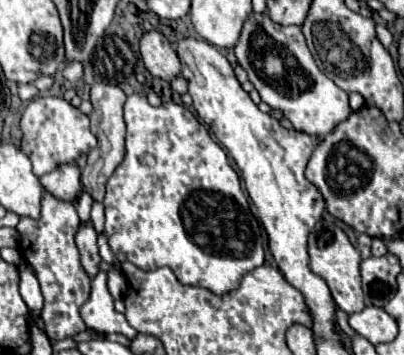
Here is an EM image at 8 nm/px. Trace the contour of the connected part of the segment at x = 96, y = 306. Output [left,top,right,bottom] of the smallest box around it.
[81,271,137,339]

